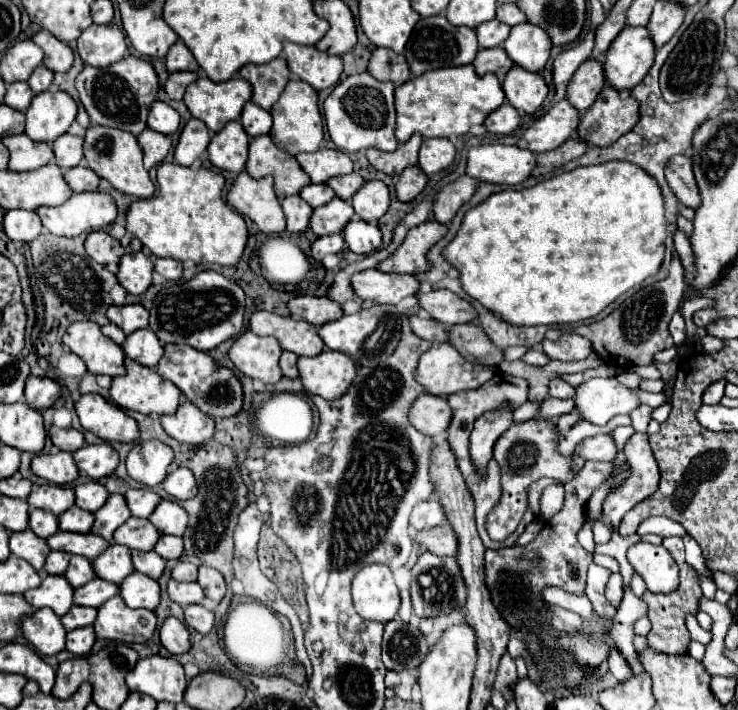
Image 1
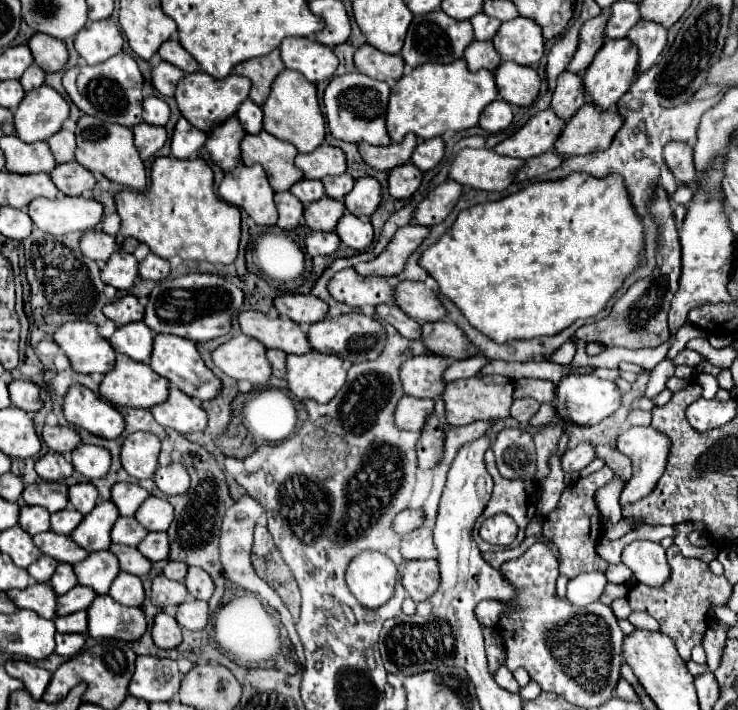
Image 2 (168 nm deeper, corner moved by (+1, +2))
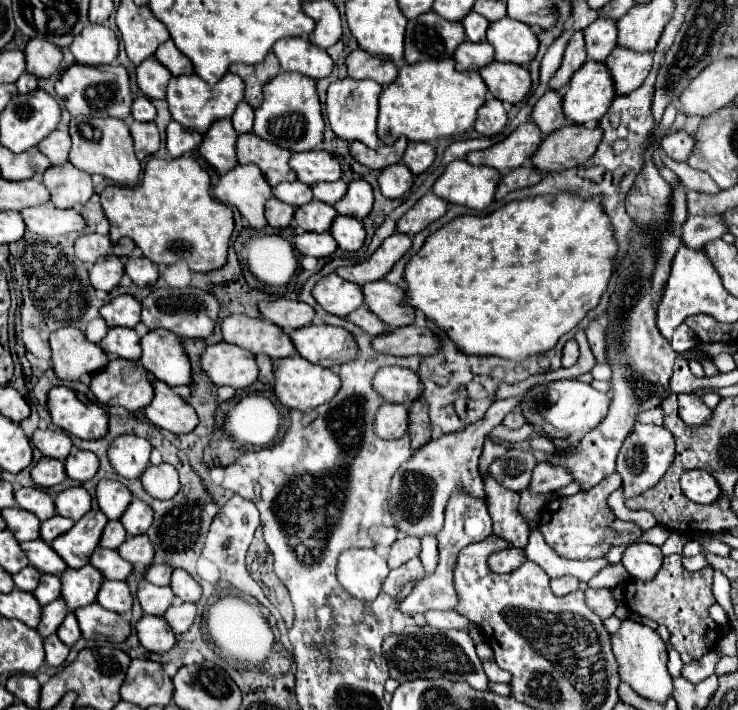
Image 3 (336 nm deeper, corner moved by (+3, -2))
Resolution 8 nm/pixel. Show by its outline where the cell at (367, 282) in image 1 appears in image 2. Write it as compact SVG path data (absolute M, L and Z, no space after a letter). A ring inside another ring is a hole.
M345 268L337 272L329 284L331 296L347 306L365 308L389 304L393 300L393 286L383 276L359 276L353 268Z

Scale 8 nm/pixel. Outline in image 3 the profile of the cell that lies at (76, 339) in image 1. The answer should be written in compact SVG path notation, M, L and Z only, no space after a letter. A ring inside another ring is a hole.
M59 328L49 338L53 350L53 370L61 380L79 380L83 374L95 374L109 362L99 344L85 338L79 328Z

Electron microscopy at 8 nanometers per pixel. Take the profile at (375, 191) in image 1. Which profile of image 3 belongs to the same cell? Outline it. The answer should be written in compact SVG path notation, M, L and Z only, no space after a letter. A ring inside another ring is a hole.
M355 180L349 184L349 190L343 200L335 204L335 210L345 216L363 220L373 208L373 188L365 180Z

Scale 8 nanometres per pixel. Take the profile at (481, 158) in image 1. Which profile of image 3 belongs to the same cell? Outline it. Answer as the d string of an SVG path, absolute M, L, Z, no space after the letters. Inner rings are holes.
M453 160L433 184L433 192L451 204L485 210L501 182L501 172L489 166L473 166L467 160Z

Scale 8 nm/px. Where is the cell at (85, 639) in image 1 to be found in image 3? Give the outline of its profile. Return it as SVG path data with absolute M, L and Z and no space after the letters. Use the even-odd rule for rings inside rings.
M57 634L45 638L45 660L51 664L51 666L61 666L65 660L67 660L67 654L69 654L69 646L65 646Z

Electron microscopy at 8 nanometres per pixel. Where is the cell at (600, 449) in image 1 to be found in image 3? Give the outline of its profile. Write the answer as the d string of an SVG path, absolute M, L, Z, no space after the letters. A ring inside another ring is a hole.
M539 462L533 470L533 480L529 488L537 494L543 494L543 492L557 492L559 488L571 482L573 482L573 474L569 468L555 466L549 462Z

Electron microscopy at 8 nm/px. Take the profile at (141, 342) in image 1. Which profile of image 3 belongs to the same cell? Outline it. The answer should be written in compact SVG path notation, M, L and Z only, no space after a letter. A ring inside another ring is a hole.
M111 328L101 340L101 348L109 356L137 362L141 358L141 338L133 328Z

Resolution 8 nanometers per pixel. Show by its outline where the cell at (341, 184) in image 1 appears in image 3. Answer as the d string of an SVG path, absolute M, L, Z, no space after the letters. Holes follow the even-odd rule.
M335 180L335 182L317 182L311 186L313 188L313 196L315 200L321 200L325 204L335 204L339 202L345 192L347 192L347 184L343 180Z

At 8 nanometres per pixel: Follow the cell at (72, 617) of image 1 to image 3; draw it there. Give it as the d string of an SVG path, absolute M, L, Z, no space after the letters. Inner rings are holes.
M69 614L69 616L63 620L63 624L61 624L61 626L59 626L59 630L57 630L57 636L59 636L59 638L61 638L61 642L63 642L63 644L67 644L67 646L73 646L73 644L81 638L79 624L77 624L75 614Z

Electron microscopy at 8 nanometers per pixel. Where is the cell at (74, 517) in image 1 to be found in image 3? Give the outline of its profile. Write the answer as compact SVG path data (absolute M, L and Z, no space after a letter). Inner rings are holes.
M55 514L53 518L49 518L49 520L45 520L45 522L41 524L41 538L43 538L45 542L53 542L57 536L69 532L69 530L73 528L73 524L75 524L75 522L73 522L71 518L65 518L65 516Z

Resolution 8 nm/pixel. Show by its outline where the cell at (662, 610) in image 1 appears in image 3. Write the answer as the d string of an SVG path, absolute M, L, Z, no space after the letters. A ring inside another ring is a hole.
M673 554L663 560L663 566L653 580L629 580L625 586L625 600L629 602L629 608L633 612L655 620L671 632L669 644L681 654L681 660L687 664L693 658L701 658L703 654L711 652L721 638L721 628L709 616L709 606L715 602L711 586L713 568L687 572L681 564L681 556Z

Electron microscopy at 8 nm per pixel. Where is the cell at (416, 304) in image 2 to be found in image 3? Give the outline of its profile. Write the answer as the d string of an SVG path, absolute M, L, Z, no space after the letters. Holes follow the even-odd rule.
M385 280L369 282L363 286L365 304L391 328L409 326L415 320L415 308L409 306L407 294L403 288L389 284Z

